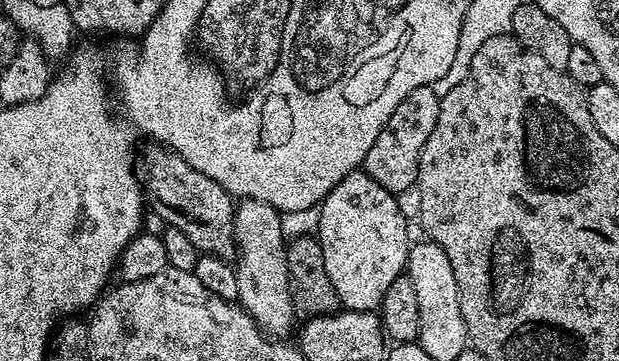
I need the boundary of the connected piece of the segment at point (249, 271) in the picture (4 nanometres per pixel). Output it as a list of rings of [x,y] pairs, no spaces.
[[[240,200],[235,206],[235,248],[237,260],[234,262],[237,275],[237,304],[257,323],[262,333],[272,339],[287,339],[292,336],[297,325],[297,314],[293,295],[289,291],[289,267],[287,266],[287,241],[281,227],[281,214],[264,201]]]

